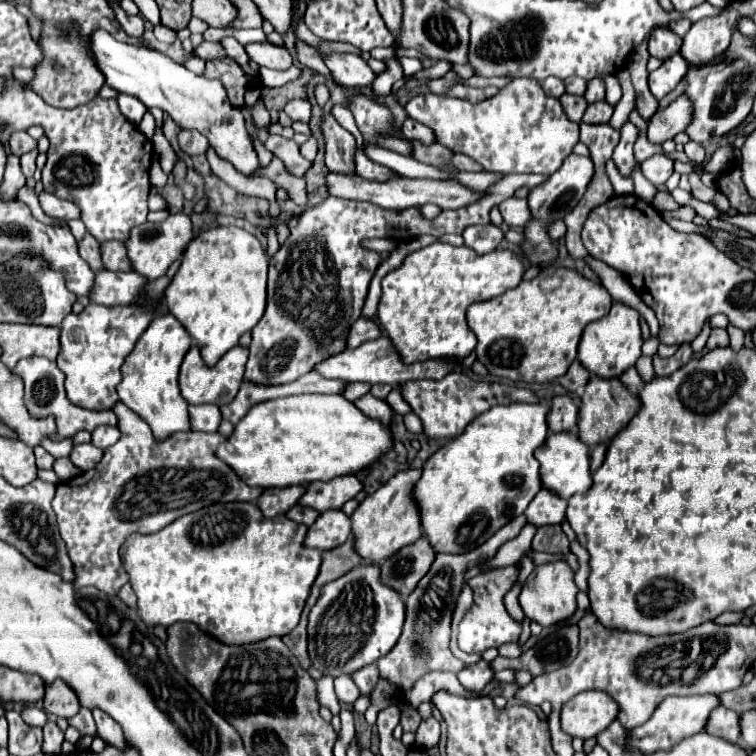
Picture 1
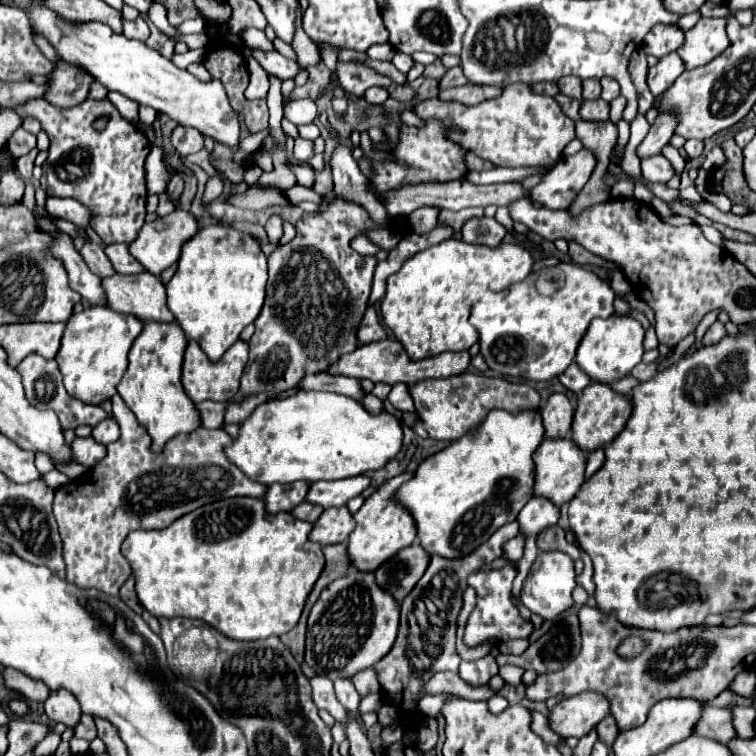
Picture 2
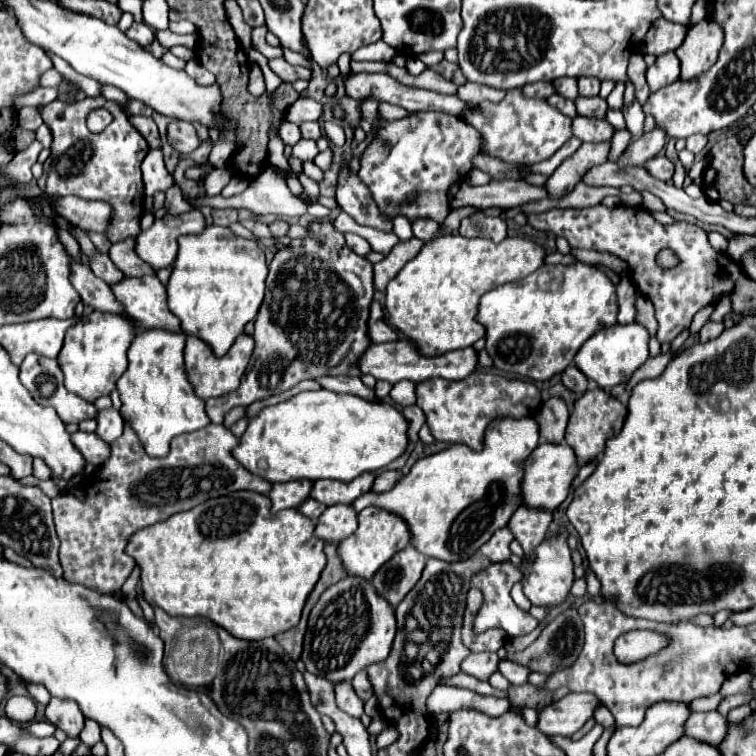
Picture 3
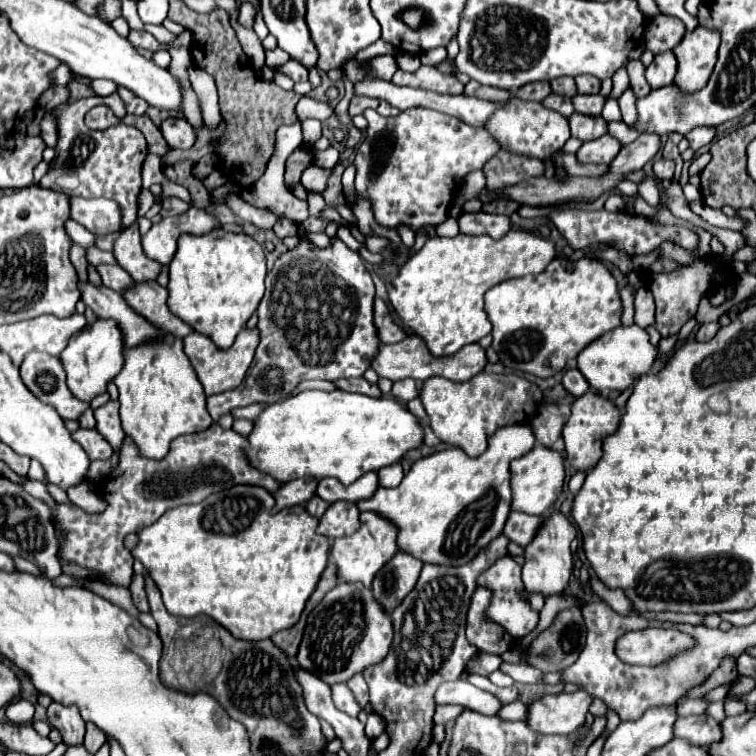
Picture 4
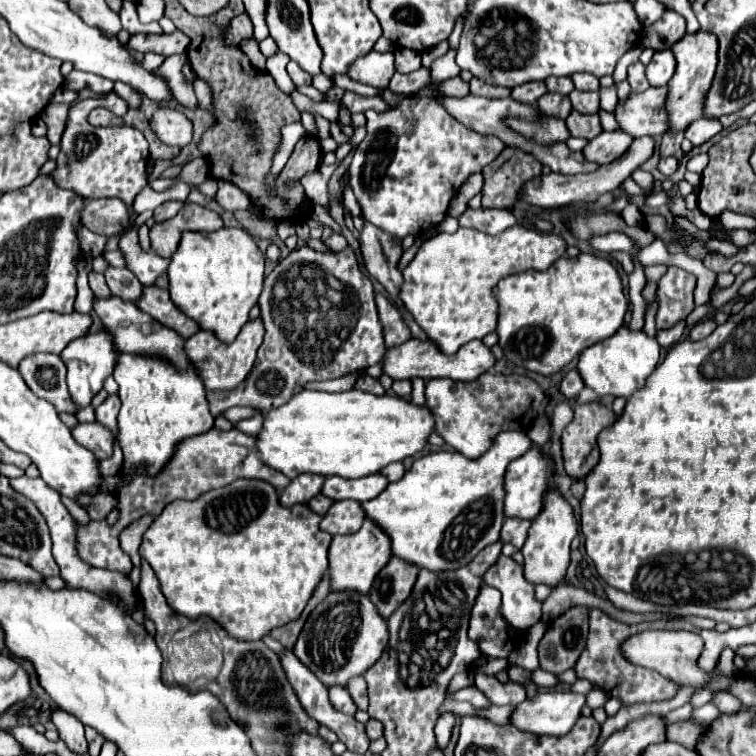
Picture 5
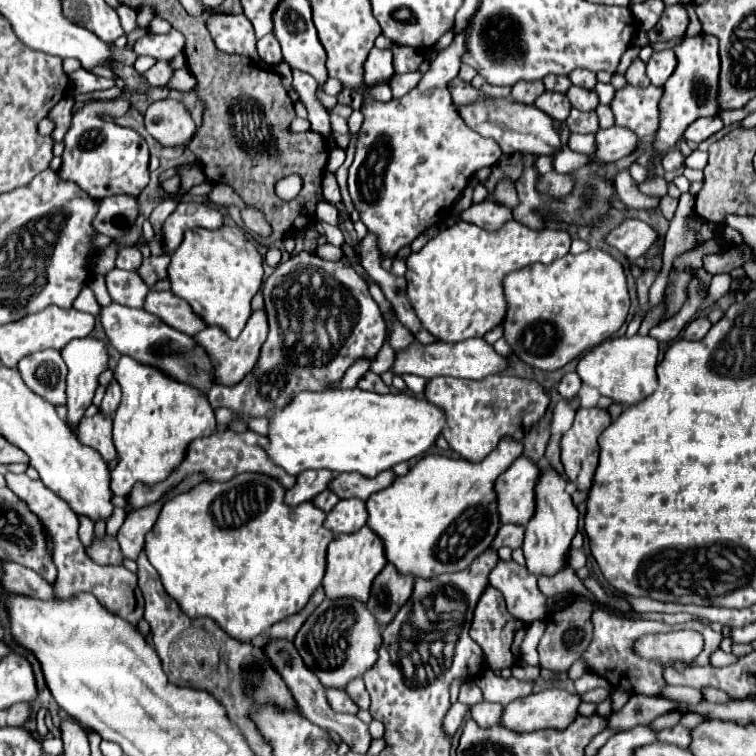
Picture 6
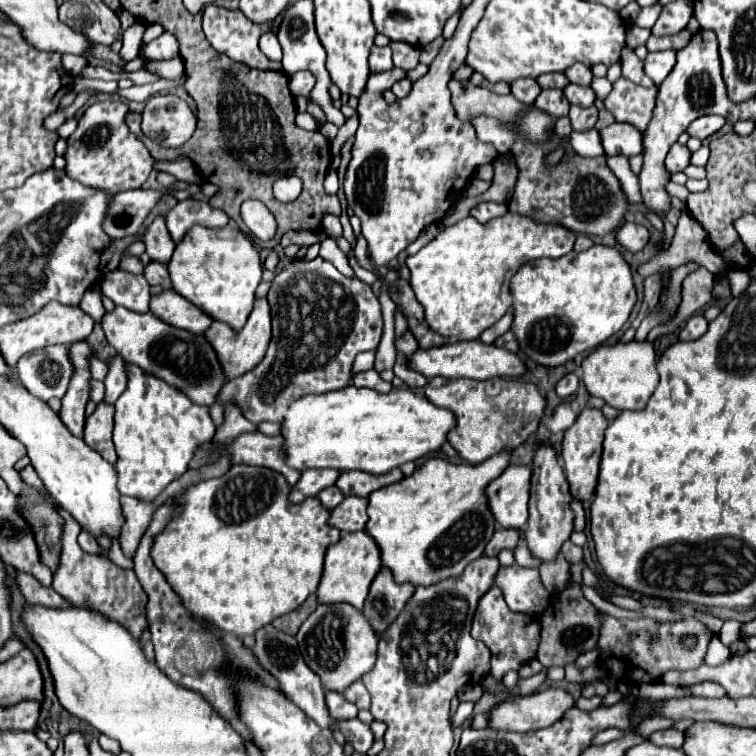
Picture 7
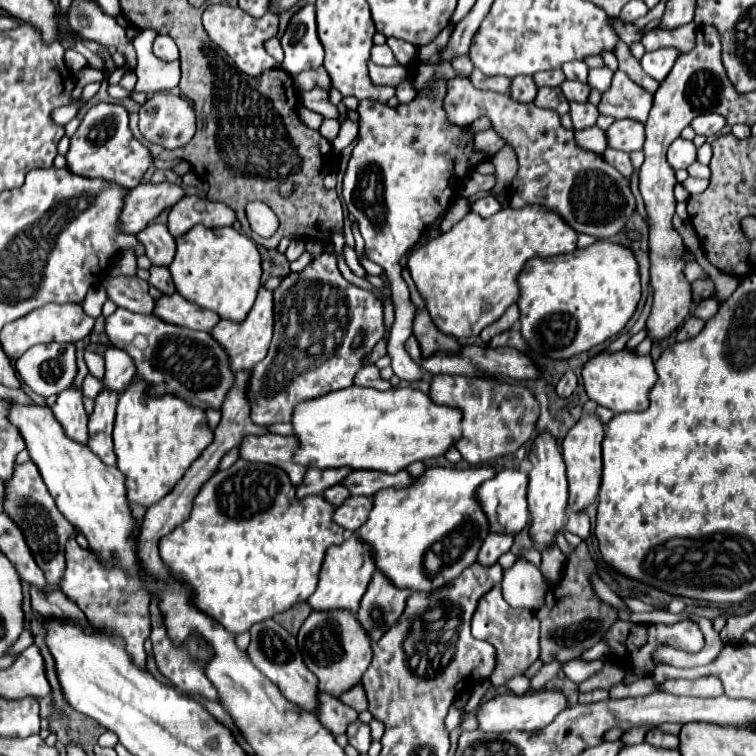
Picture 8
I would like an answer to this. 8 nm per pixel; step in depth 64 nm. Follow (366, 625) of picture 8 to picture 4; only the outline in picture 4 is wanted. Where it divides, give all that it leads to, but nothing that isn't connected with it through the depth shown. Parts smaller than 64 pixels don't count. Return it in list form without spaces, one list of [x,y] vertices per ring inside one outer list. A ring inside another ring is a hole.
[[[398,552],[386,566],[382,566],[372,582],[372,594],[378,604],[386,612],[394,610],[394,606],[398,606],[398,602],[402,602],[402,598],[406,598],[406,594],[414,588],[420,570],[420,560]]]

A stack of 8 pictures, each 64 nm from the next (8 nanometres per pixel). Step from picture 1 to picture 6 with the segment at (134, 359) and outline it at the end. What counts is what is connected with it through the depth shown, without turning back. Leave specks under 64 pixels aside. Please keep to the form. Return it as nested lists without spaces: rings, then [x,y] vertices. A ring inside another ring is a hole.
[[[120,358],[114,378],[120,382],[124,398],[114,414],[114,446],[120,462],[112,470],[112,492],[116,496],[128,496],[138,482],[144,486],[164,482],[186,458],[192,440],[216,432],[216,420],[210,402],[198,390],[174,382],[132,358]]]

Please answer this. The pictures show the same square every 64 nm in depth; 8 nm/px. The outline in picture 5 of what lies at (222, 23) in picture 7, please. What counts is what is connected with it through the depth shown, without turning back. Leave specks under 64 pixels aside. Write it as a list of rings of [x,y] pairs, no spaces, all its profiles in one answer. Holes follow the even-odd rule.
[[[240,14],[240,16],[234,16],[226,30],[222,32],[222,38],[226,42],[226,46],[240,46],[242,40],[250,40],[252,38],[252,22],[248,18],[248,14]]]

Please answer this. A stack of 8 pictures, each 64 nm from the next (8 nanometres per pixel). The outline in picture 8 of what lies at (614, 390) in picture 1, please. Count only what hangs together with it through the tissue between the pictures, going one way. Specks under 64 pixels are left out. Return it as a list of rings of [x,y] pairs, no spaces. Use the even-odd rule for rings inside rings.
[[[588,414],[576,422],[576,426],[566,434],[562,442],[562,456],[568,474],[568,512],[584,512],[598,498],[598,486],[602,476],[602,444],[604,426],[596,414]]]

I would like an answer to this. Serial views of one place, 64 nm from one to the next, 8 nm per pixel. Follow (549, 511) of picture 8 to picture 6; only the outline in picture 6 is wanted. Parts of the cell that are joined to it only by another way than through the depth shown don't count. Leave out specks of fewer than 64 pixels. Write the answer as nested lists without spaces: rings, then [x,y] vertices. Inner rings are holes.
[[[554,468],[540,470],[540,478],[536,482],[536,510],[530,522],[526,524],[524,536],[524,556],[526,566],[532,574],[552,576],[566,564],[566,554],[570,548],[570,540],[578,530],[578,510],[572,504],[570,494],[566,492],[566,480]]]

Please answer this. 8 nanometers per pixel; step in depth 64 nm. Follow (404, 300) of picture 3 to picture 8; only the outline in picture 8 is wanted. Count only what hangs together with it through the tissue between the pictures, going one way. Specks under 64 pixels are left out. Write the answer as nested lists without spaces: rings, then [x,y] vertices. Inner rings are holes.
[[[524,206],[524,208],[502,208],[490,218],[482,218],[478,214],[468,212],[458,224],[454,224],[446,234],[436,236],[424,248],[416,250],[408,258],[410,276],[426,300],[426,308],[434,320],[434,324],[444,332],[458,340],[478,336],[482,328],[496,322],[506,308],[518,298],[518,274],[526,260],[534,256],[556,256],[566,254],[576,248],[578,232],[554,214],[554,210],[546,210],[546,206]]]

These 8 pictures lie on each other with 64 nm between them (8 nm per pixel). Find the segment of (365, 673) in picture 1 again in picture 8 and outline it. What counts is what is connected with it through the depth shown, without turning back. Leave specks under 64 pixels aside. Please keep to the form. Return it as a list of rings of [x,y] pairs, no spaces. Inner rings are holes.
[[[356,684],[356,686],[354,686],[354,688],[350,688],[348,692],[344,692],[344,694],[340,696],[340,700],[342,700],[346,706],[354,708],[356,712],[362,712],[362,710],[366,710],[366,708],[368,708],[368,700],[366,700],[364,688],[362,688],[360,684]]]

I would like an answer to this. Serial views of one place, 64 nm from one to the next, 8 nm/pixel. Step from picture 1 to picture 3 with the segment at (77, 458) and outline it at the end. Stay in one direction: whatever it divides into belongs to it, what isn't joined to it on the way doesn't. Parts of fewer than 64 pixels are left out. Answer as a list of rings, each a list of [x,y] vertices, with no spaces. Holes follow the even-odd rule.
[[[76,432],[72,434],[72,442],[88,464],[104,464],[106,458],[110,458],[110,444],[106,444],[94,432]]]

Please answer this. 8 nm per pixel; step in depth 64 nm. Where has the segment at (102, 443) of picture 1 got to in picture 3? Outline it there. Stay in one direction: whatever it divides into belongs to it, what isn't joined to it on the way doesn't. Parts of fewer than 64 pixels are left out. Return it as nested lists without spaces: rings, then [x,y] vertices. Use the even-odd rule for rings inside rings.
[[[104,408],[98,412],[96,416],[96,422],[98,422],[98,428],[96,428],[96,434],[112,444],[116,442],[120,436],[122,436],[122,430],[124,430],[124,420],[120,416],[120,412],[116,408]]]

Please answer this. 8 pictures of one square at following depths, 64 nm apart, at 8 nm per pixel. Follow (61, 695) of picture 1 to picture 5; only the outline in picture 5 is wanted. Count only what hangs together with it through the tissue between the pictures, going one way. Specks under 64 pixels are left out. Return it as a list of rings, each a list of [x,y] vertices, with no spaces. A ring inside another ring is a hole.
[[[54,710],[52,712],[52,722],[56,724],[60,738],[64,740],[64,744],[76,752],[76,754],[86,754],[88,752],[88,742],[84,738],[84,726],[82,722],[78,722],[72,714],[64,712],[64,710]]]

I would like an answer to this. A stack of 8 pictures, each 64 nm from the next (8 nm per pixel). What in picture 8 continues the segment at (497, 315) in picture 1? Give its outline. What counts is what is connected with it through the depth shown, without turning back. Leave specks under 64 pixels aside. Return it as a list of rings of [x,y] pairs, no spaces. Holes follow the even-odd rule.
[[[596,240],[588,248],[576,248],[568,254],[530,258],[518,276],[520,284],[520,332],[536,354],[550,358],[570,358],[586,352],[610,336],[618,334],[636,312],[640,302],[640,272],[638,262],[630,246],[614,244],[608,240]]]

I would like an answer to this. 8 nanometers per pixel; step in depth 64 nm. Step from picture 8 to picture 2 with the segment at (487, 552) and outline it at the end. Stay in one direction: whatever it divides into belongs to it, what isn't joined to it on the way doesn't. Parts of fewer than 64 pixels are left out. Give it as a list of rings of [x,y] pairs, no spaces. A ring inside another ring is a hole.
[[[532,498],[520,510],[520,514],[518,514],[516,520],[520,524],[520,534],[526,540],[526,544],[524,544],[524,556],[522,556],[522,560],[516,566],[520,570],[530,570],[530,566],[534,564],[534,560],[538,556],[538,546],[536,546],[538,534],[544,528],[554,526],[558,522],[558,508],[552,506],[544,498]]]

